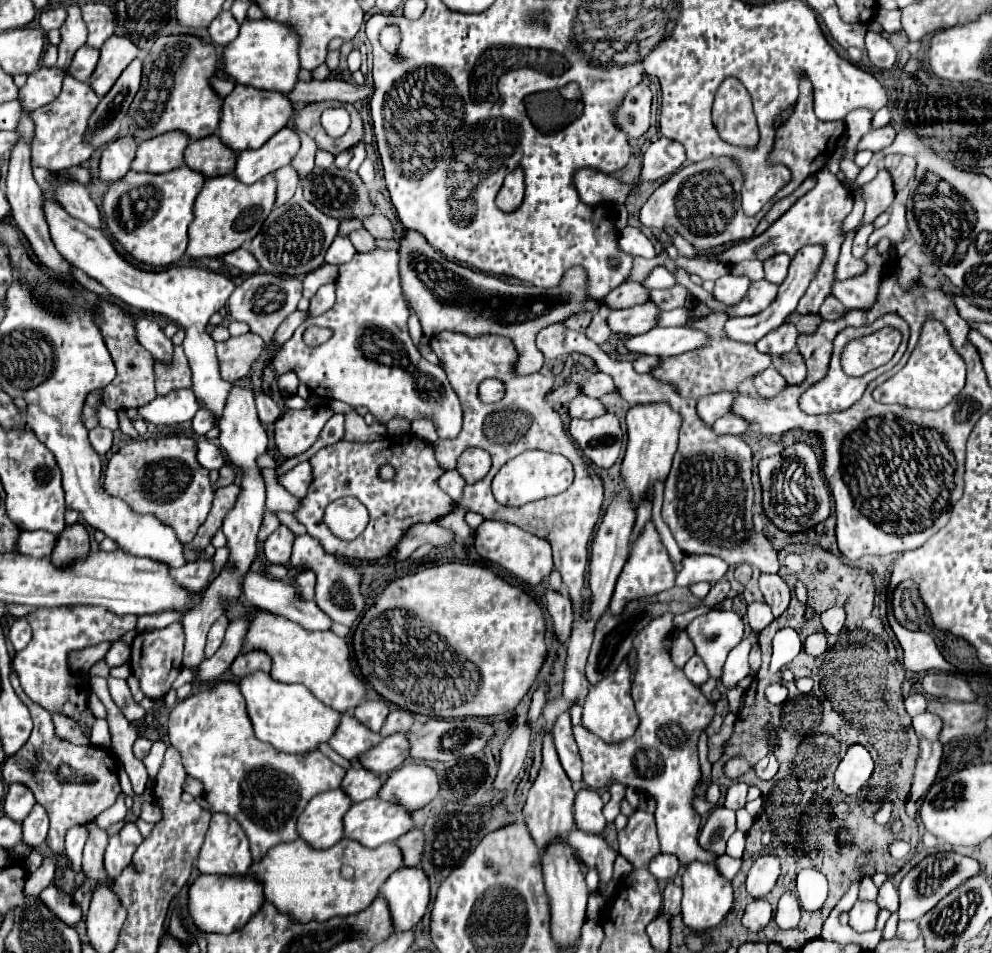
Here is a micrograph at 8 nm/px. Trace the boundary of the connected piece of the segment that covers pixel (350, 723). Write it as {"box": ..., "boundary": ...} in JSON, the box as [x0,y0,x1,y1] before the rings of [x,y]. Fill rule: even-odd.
{"box":[328,713,382,763],"boundary":[[[344,713],[340,717],[338,731],[334,731],[334,735],[330,737],[328,745],[338,755],[342,755],[344,759],[348,759],[350,763],[356,763],[362,753],[370,751],[380,741],[382,741],[382,737],[378,733],[374,733],[366,725],[358,723],[358,719],[354,719],[352,715]]]}

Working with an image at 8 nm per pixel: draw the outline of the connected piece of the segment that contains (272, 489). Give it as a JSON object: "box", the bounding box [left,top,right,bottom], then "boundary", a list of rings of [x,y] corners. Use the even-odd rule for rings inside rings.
{"box":[262,467,300,513],"boundary":[[[268,467],[268,469],[262,469],[262,475],[264,475],[264,481],[266,481],[266,507],[272,509],[272,511],[286,511],[286,513],[292,513],[292,511],[298,511],[298,505],[300,505],[300,499],[296,499],[294,495],[290,495],[280,483],[278,483],[278,475],[276,475],[276,469]]]}

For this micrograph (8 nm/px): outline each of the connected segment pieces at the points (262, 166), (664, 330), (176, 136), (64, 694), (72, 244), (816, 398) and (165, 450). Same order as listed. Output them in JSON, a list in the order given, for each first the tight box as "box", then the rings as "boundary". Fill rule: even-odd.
[{"box":[234,127,298,185],"boundary":[[[284,127],[282,131],[278,131],[278,135],[270,137],[260,149],[238,153],[234,177],[244,185],[252,185],[264,179],[266,175],[274,173],[276,169],[288,165],[292,157],[298,153],[298,149],[298,133],[290,127]]]},{"box":[626,327,708,355],"boundary":[[[656,327],[644,335],[626,339],[626,347],[632,353],[642,355],[682,355],[686,351],[696,351],[708,343],[708,335],[690,327]]]},{"box":[132,131,188,175],"boundary":[[[180,131],[148,139],[138,145],[136,157],[132,161],[132,171],[160,175],[172,171],[174,167],[182,167],[186,145],[188,137],[182,135]]]},{"box":[12,607,138,727],"boundary":[[[56,607],[56,609],[38,609],[26,617],[32,625],[32,641],[26,649],[14,655],[12,669],[20,677],[24,693],[42,705],[44,709],[58,711],[84,727],[92,727],[94,715],[88,711],[88,683],[70,671],[68,653],[98,645],[102,641],[116,641],[124,633],[136,629],[138,617],[134,615],[114,615],[112,611],[102,611],[102,607]]]},{"box":[42,199,234,419],"boundary":[[[44,199],[42,201],[44,219],[50,229],[50,237],[60,251],[60,255],[72,263],[76,269],[84,271],[92,279],[96,279],[100,285],[104,285],[114,297],[124,301],[126,305],[146,311],[152,315],[162,315],[168,321],[180,325],[186,331],[184,339],[184,351],[192,369],[192,391],[200,399],[202,407],[214,411],[214,415],[220,419],[226,397],[232,389],[232,383],[224,381],[218,373],[218,359],[214,351],[214,339],[208,335],[206,325],[210,317],[220,311],[230,293],[234,291],[234,283],[224,277],[222,273],[214,273],[200,267],[164,267],[158,271],[144,271],[134,265],[130,265],[118,251],[112,247],[110,239],[100,231],[94,229],[80,219],[74,219],[66,213],[66,209],[60,207],[60,203]]]},{"box":[800,315,908,415],"boundary":[[[884,315],[884,317],[876,319],[872,325],[868,325],[868,327],[844,329],[844,331],[838,333],[836,339],[834,339],[834,353],[832,353],[832,361],[830,361],[828,375],[826,375],[820,383],[812,385],[812,387],[802,395],[802,399],[800,399],[802,411],[804,411],[804,413],[810,413],[810,415],[818,415],[818,413],[832,413],[832,411],[844,411],[844,409],[848,409],[852,403],[856,403],[856,401],[862,397],[866,385],[868,385],[872,379],[876,379],[878,375],[882,375],[882,373],[886,373],[886,371],[890,371],[890,369],[900,361],[900,357],[902,357],[904,351],[906,351],[906,345],[908,345],[908,325],[906,325],[906,321],[904,321],[902,317],[898,317],[898,315]],[[882,327],[894,327],[894,329],[898,329],[898,331],[902,333],[902,343],[900,343],[896,355],[894,355],[884,367],[878,367],[878,369],[866,373],[864,377],[848,377],[848,375],[842,371],[842,365],[840,365],[840,357],[842,357],[844,345],[846,345],[848,341],[852,341],[852,339],[858,339],[858,337],[864,337],[864,335],[870,335],[870,333],[876,333],[876,331],[880,331]]]},{"box":[104,437,214,543],"boundary":[[[158,437],[138,439],[120,447],[108,463],[104,489],[108,495],[120,497],[138,515],[154,515],[168,527],[174,527],[182,543],[190,543],[204,523],[210,507],[214,489],[210,485],[208,469],[196,459],[198,447],[192,437]]]}]

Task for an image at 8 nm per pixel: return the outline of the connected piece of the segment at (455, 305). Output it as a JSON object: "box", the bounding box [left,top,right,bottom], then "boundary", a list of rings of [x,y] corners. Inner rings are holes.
{"box":[398,229,600,375],"boundary":[[[404,229],[398,247],[400,255],[400,279],[402,293],[410,307],[420,319],[424,335],[436,335],[440,331],[458,331],[470,337],[482,333],[496,333],[510,337],[518,351],[518,362],[514,367],[516,375],[530,375],[542,369],[544,357],[536,355],[536,333],[552,323],[562,323],[570,315],[582,311],[598,311],[600,299],[590,299],[588,279],[584,267],[570,267],[562,277],[562,283],[554,291],[542,291],[532,285],[510,285],[494,275],[472,271],[460,263],[448,261],[440,251],[430,247],[418,231]]]}

